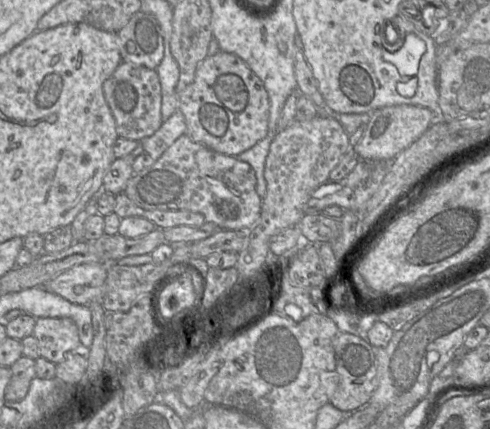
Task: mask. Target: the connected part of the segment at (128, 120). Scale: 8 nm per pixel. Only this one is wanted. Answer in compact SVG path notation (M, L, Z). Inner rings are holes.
M122 61L103 83L103 92L116 122L118 137L140 141L162 125L162 94L156 70Z

